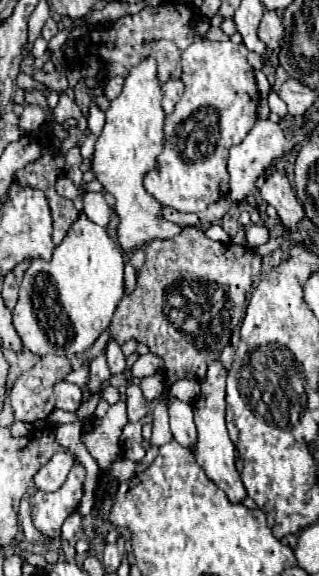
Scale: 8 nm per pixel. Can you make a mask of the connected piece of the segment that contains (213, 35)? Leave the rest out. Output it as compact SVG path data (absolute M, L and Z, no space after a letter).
M213 17L212 19L209 20L210 22L210 28L205 35L205 37L208 40L211 41L226 41L230 39L220 28L220 24L223 21L222 17Z

